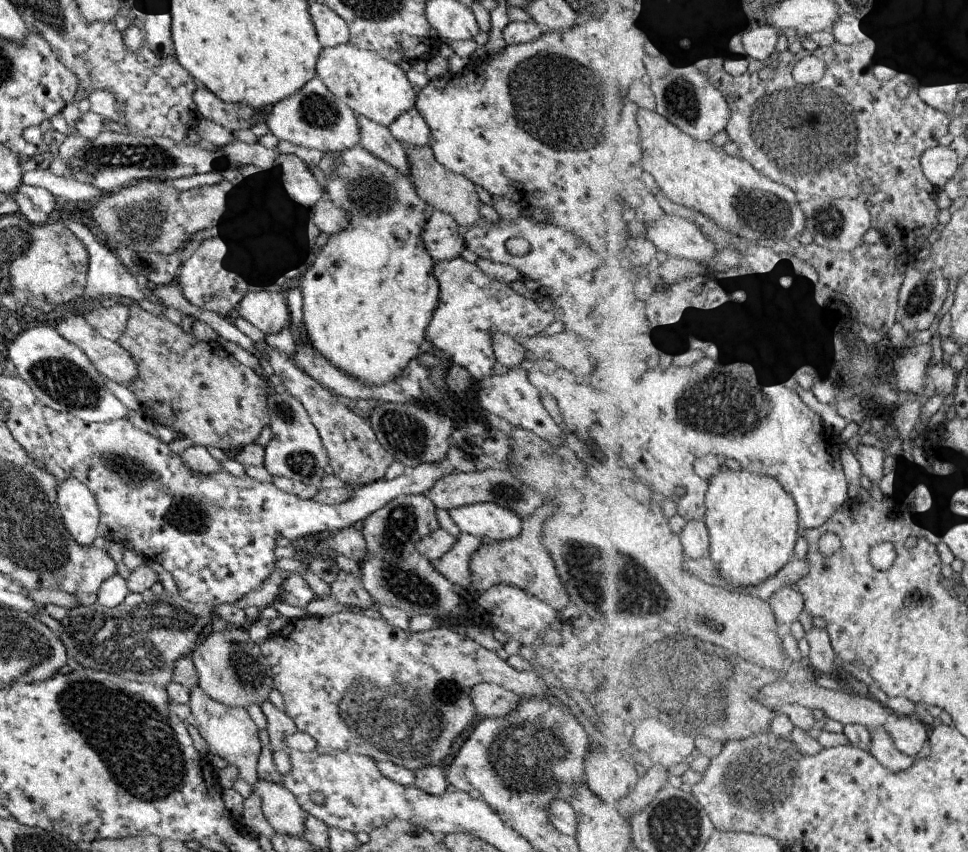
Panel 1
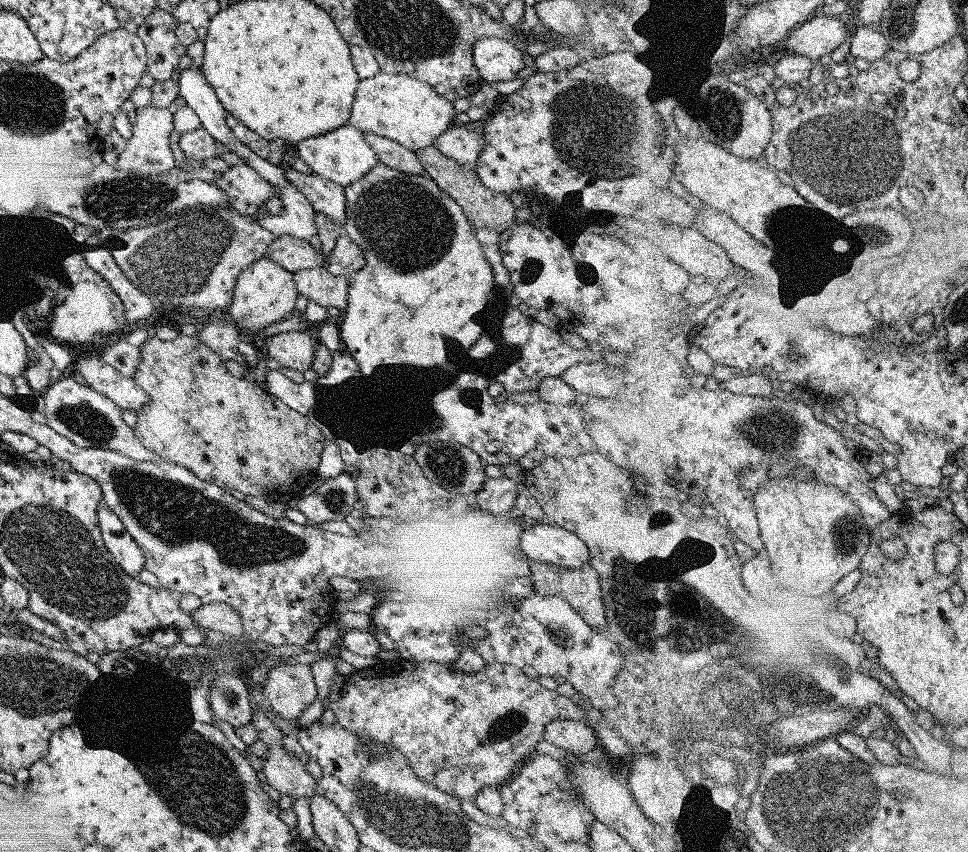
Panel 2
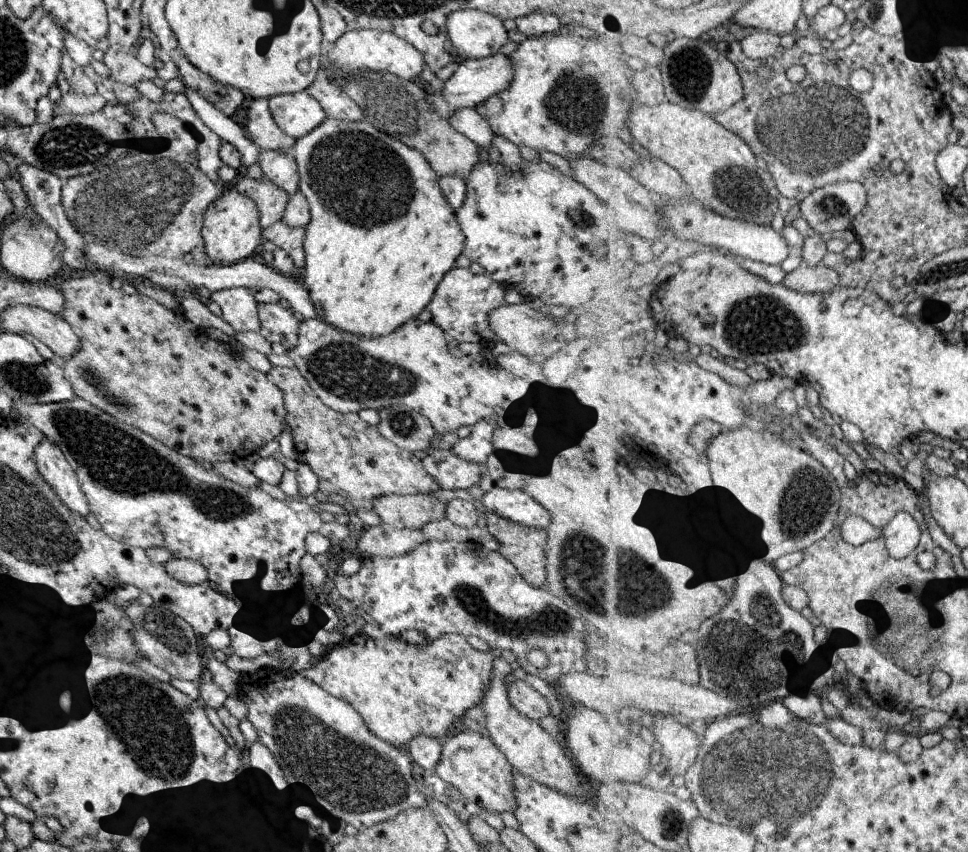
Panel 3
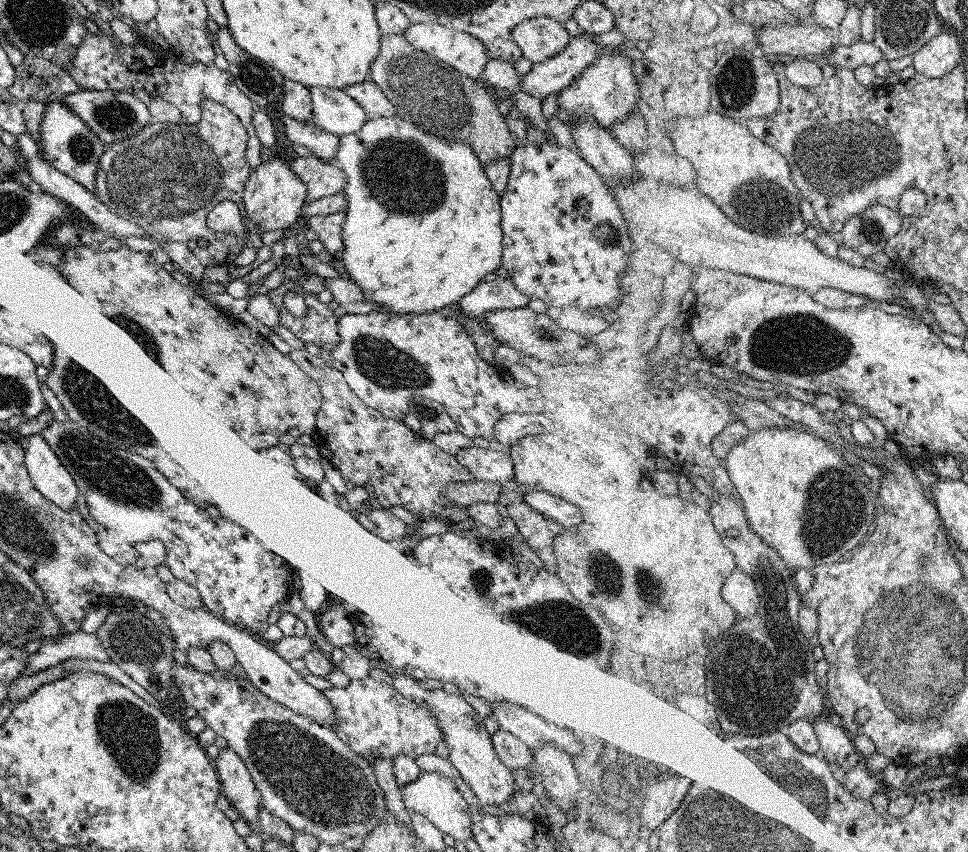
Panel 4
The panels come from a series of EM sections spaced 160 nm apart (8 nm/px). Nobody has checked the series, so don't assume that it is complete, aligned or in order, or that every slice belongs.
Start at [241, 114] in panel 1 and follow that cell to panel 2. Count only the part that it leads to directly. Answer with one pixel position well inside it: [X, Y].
[272, 150]

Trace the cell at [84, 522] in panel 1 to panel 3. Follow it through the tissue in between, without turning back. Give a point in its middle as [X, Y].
[51, 464]

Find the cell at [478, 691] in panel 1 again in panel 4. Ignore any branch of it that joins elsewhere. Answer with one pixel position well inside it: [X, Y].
[514, 754]

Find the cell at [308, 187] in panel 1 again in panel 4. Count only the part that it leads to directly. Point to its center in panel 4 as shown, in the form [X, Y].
[295, 98]

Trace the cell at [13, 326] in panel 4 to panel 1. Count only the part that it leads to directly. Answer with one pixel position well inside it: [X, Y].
[113, 362]

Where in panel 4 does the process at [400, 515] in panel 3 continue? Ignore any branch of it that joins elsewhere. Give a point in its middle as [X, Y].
[464, 494]

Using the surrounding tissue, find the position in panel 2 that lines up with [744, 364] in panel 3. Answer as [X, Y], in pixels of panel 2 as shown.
[788, 391]

